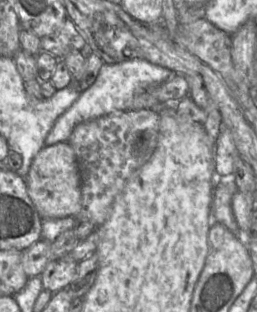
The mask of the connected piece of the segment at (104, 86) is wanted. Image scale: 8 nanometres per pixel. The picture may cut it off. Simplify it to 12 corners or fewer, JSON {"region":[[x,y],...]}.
{"region":[[141,58],[103,63],[57,118],[45,146],[76,125],[156,105],[149,89],[177,73]]}

